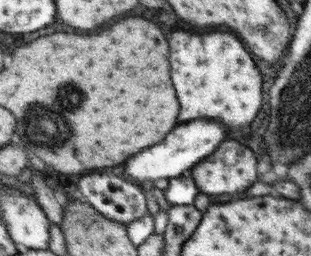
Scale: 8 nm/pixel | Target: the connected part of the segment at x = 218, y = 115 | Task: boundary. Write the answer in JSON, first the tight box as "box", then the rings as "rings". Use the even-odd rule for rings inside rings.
{"box":[168,31,262,129],"rings":[[[174,31],[168,37],[168,45],[172,45],[172,81],[176,81],[176,93],[180,93],[180,121],[192,121],[200,117],[220,119],[228,129],[238,125],[248,125],[254,119],[262,105],[262,89],[260,89],[260,73],[246,53],[244,45],[232,33],[186,33]]]}

